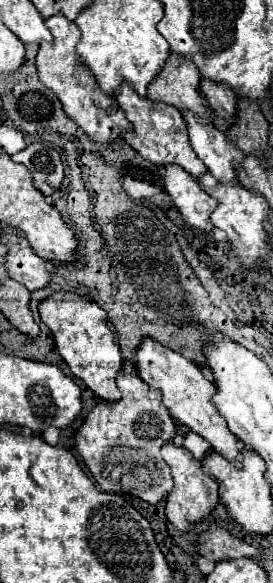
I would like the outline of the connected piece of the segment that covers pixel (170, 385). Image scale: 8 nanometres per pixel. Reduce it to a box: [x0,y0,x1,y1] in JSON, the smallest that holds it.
[135,336,239,464]

